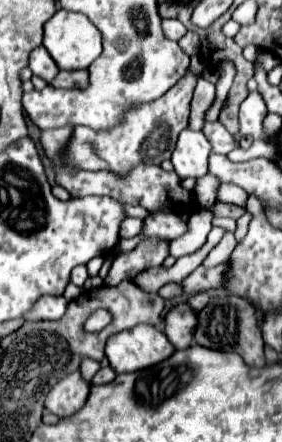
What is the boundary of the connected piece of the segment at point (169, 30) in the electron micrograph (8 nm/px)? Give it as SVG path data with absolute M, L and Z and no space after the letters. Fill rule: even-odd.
M163 20L163 32L169 40L179 40L181 36L185 36L187 28L183 24L179 24L177 20Z

